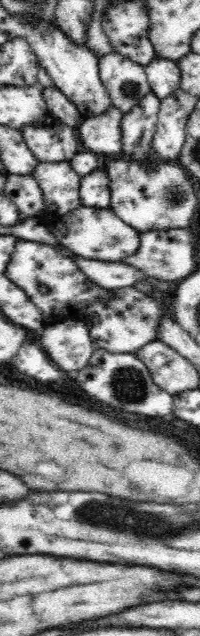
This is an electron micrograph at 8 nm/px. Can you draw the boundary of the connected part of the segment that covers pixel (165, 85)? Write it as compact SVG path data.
M155 58L144 66L150 90L159 99L168 97L180 88L180 68L177 61Z

